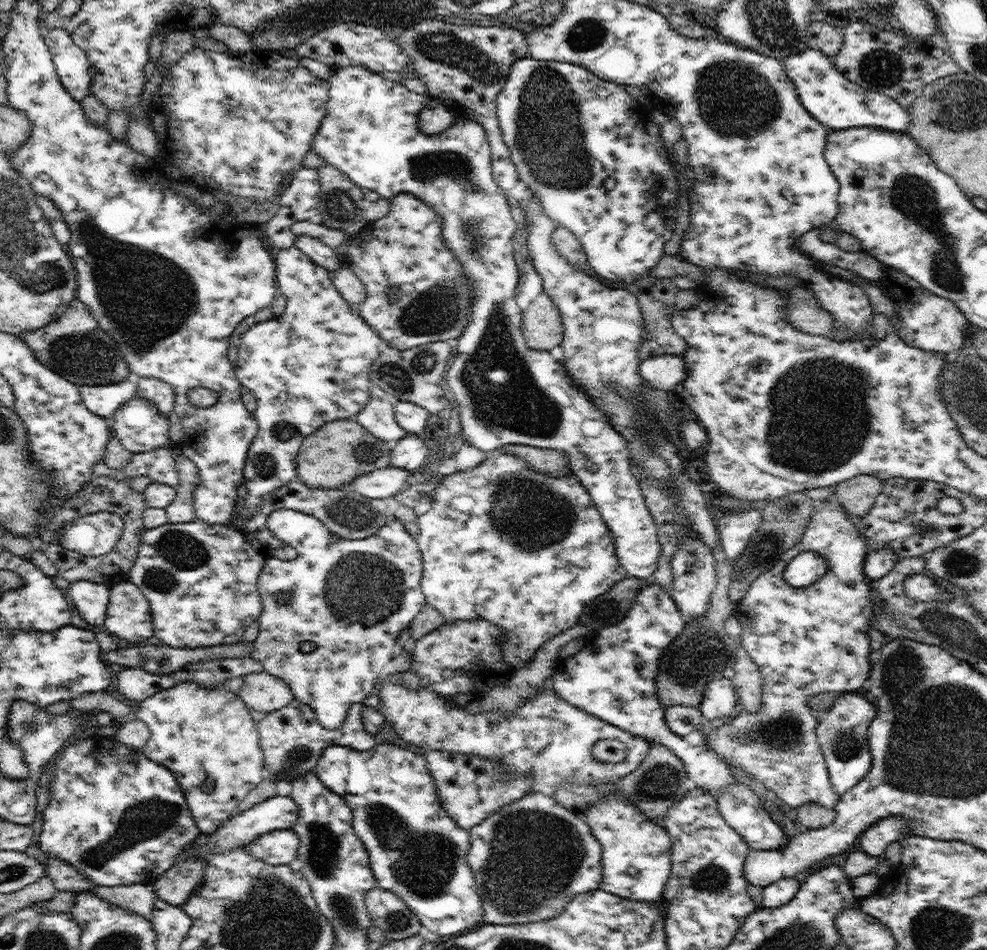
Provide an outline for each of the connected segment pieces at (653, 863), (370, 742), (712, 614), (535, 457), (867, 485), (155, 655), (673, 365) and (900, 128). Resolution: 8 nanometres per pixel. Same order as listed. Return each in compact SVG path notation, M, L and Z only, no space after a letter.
M606 795L589 806L584 816L591 833L601 844L602 880L599 888L606 892L633 901L661 901L668 879L671 875L672 841L668 831L659 820L650 820L637 806L626 797Z
M296 698L288 706L267 713L266 717L257 722L260 744L264 753L265 775L274 777L279 781L292 782L299 776L304 776L307 772L315 770L318 759L326 747L342 745L359 751L374 748L377 745L375 734L368 732L363 725L362 709L364 705L365 703L351 704L342 726L334 730L324 728L318 722L310 705L304 704Z
M732 560L717 562L717 586L710 597L710 610L702 620L688 622L682 631L666 648L659 660L656 675L656 694L663 707L684 705L695 707L701 704L703 692L714 678L720 678L725 668L733 668L736 663L738 640L724 630L724 622L734 615L736 604L729 597L728 587L732 585L735 566Z
M504 445L499 448L504 454L512 454L527 462L534 470L545 471L547 476L562 478L569 476L569 458L561 450L552 448L538 448L535 446L521 445Z
M858 475L835 486L834 498L853 519L867 514L882 492L883 481L872 475Z
M241 640L236 644L209 646L209 647L196 647L196 648L174 648L173 646L166 645L145 645L142 647L133 646L130 648L118 648L113 651L101 650L101 658L108 665L116 668L132 667L144 669L146 672L152 673L156 676L167 676L177 670L180 670L185 665L195 667L199 661L202 660L218 660L219 658L242 658L250 657L253 648L251 643Z
M663 354L641 361L639 373L648 385L671 394L679 390L680 384L689 375L685 360L673 354Z
M808 47L782 61L783 70L796 87L800 103L810 115L826 126L827 130L868 127L890 132L907 132L911 120L906 109L890 96L868 91L846 79L846 76L836 69L833 59L821 50Z

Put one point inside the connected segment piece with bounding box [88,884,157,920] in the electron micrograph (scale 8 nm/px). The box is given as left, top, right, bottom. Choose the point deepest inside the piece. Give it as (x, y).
(139, 898)

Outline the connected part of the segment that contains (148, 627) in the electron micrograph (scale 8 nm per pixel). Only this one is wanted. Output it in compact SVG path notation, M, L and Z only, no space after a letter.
M123 581L111 589L104 626L110 635L116 634L130 643L154 635L148 599L132 582Z

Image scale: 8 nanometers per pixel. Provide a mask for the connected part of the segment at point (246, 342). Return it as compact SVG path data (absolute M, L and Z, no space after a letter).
M292 245L290 248L284 248L274 251L275 265L276 265L276 282L280 290L280 294L285 296L287 301L284 312L279 316L274 316L272 319L257 322L253 324L243 335L240 341L240 348L238 348L238 360L234 363L236 378L242 385L246 386L250 392L253 392L257 398L257 407L254 412L255 419L258 423L258 432L250 445L247 452L246 464L244 467L245 486L247 488L247 497L244 501L244 511L238 511L238 514L233 512L233 522L231 526L243 531L245 524L251 521L251 518L259 511L260 503L263 497L284 486L285 483L294 481L298 478L296 472L296 456L298 456L300 447L306 436L310 436L312 432L316 432L320 426L330 422L330 420L350 419L354 420L357 414L366 406L370 398L369 382L371 367L374 361L380 356L381 347L384 345L383 338L372 328L359 313L358 306L352 306L347 300L342 298L338 289L334 286L329 275L329 270L312 262L306 254L304 254L297 246Z

